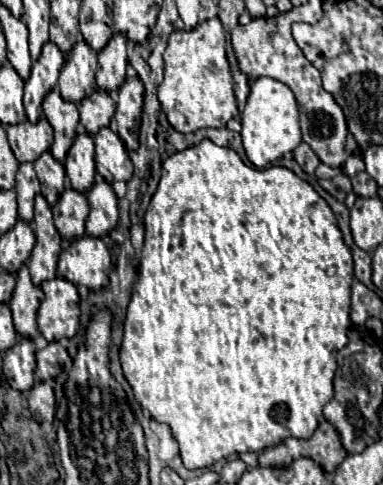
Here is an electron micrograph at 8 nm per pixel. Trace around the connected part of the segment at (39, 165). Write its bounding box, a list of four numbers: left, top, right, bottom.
[35,151,65,205]

